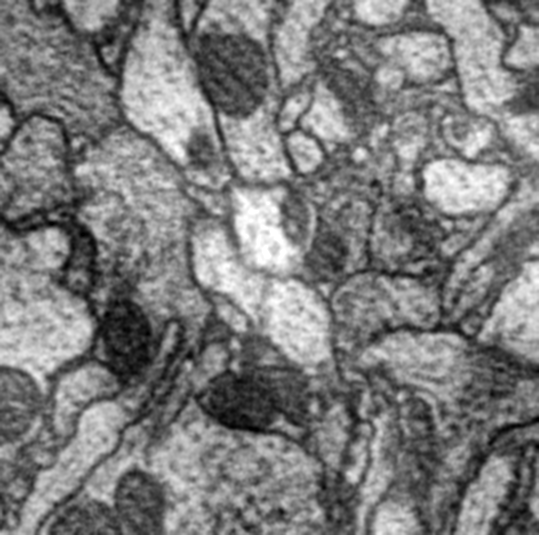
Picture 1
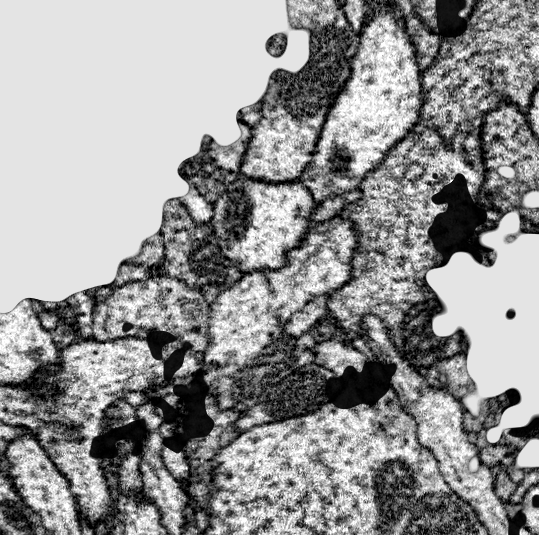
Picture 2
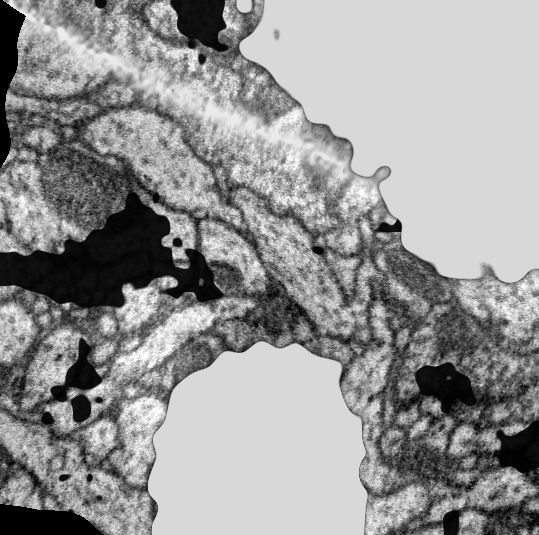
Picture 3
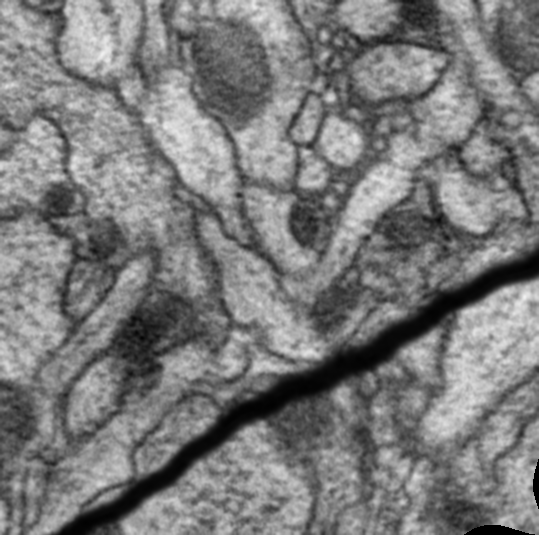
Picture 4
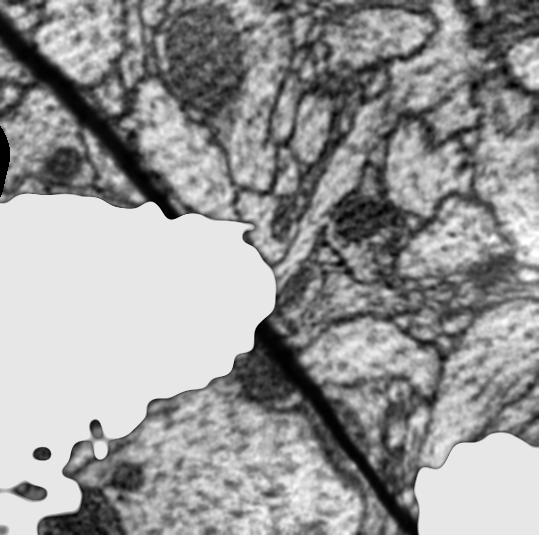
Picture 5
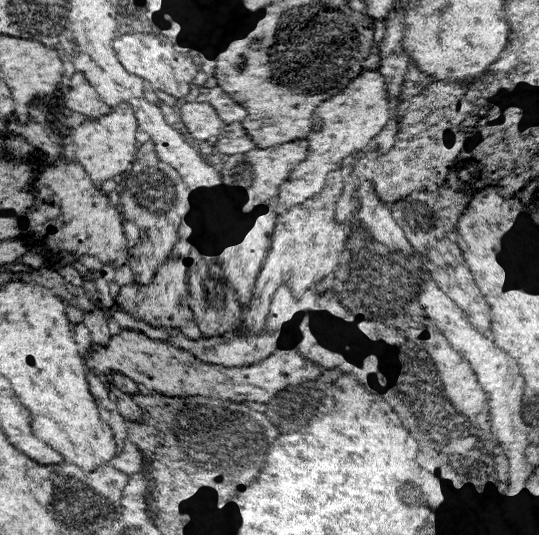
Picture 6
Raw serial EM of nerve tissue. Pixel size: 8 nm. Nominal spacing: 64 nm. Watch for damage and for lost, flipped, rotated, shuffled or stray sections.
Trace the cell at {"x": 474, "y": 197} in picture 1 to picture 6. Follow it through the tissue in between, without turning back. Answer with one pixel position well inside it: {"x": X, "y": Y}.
{"x": 107, "y": 147}

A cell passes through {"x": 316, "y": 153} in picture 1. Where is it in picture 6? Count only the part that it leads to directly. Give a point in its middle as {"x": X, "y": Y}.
{"x": 233, "y": 142}

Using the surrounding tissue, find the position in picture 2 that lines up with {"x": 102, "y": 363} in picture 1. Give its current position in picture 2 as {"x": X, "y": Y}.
{"x": 448, "y": 359}

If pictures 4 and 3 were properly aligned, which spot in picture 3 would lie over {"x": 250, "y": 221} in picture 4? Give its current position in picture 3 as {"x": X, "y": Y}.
{"x": 226, "y": 229}

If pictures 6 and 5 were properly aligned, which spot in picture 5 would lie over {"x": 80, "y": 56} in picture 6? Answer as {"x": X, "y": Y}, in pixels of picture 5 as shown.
{"x": 476, "y": 50}

